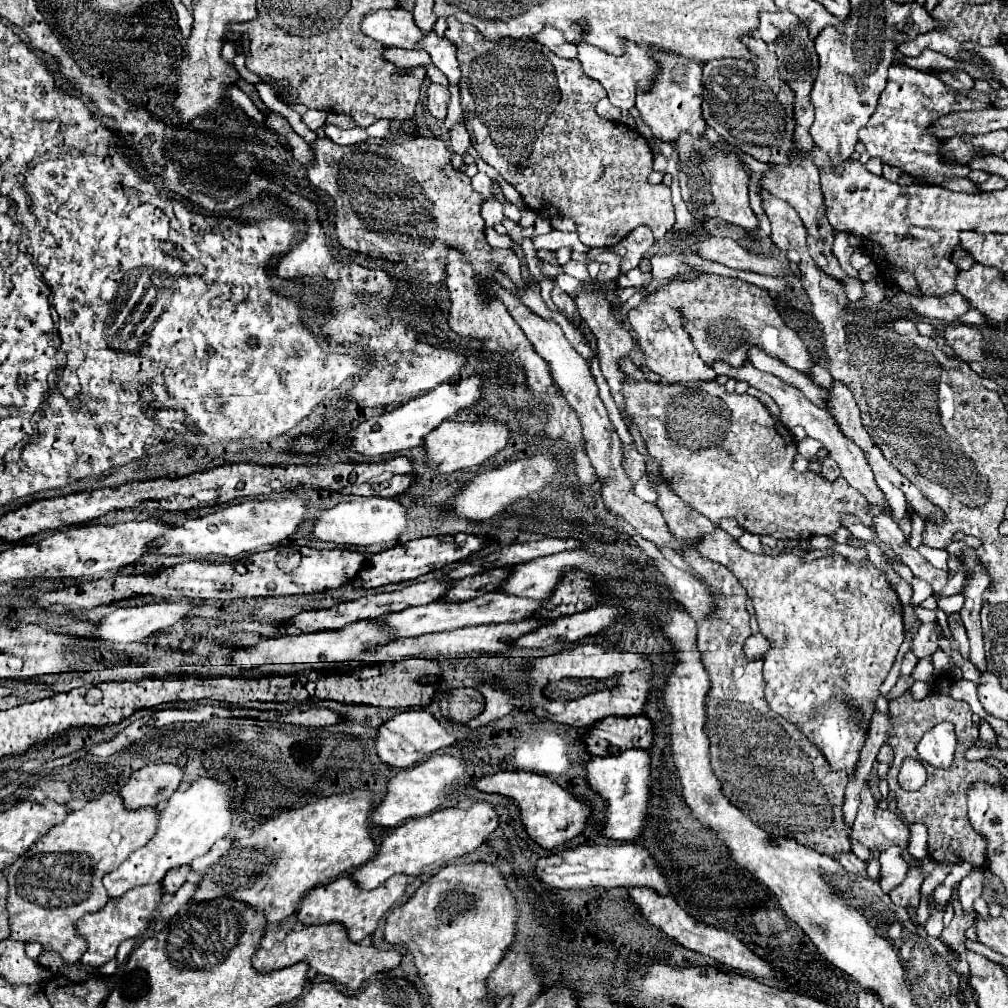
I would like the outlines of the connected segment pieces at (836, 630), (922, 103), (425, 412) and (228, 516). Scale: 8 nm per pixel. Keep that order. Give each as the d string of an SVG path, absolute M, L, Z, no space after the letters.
M722 529L704 537L698 551L710 561L728 567L752 599L760 633L772 643L772 649L764 655L764 699L770 709L794 723L818 745L832 769L846 769L848 777L852 777L862 741L866 739L866 729L874 715L878 687L892 669L904 641L902 605L886 573L872 563L850 563L842 555L826 555L814 561L802 561L800 555L794 553L780 553L776 557L764 553L754 555L742 549L740 543Z
M894 65L888 77L888 85L878 99L878 107L874 115L868 119L864 129L858 131L858 141L864 143L870 157L878 157L882 163L898 167L908 175L918 175L924 179L928 177L930 183L932 181L940 183L950 175L968 177L970 167L958 163L948 165L940 157L938 149L942 141L934 141L934 135L930 133L930 125L934 123L934 119L948 113L966 111L966 109L986 109L986 101L990 101L990 97L984 93L974 91L974 101L970 101L970 97L960 97L956 93L950 93L950 89L942 85L942 81L930 77L930 73L926 71Z
M478 375L464 379L458 385L442 383L436 389L432 389L420 397L414 397L408 403L392 409L390 413L370 417L368 421L360 423L356 429L346 433L344 445L348 445L350 451L368 455L368 457L378 457L378 455L388 455L388 453L398 453L404 449L418 447L422 443L422 437L426 437L426 433L430 433L430 429L438 427L444 419L452 417L456 411L474 405L480 399L480 385L482 385L482 379Z
M290 497L280 501L244 501L238 505L222 507L206 517L190 519L182 523L180 527L168 529L162 537L156 537L150 543L152 555L190 555L196 557L196 561L208 559L208 557L226 557L230 561L240 559L244 553L258 551L262 545L280 545L284 543L296 527L302 523L306 513L306 505L302 497Z

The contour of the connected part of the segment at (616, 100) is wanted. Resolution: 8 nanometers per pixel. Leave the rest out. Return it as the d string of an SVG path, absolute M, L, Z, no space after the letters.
M578 45L578 61L582 63L582 69L588 77L602 83L602 87L608 93L608 99L614 107L628 111L635 106L636 93L638 91L650 91L652 83L658 75L658 63L652 57L648 49L642 49L640 45L628 45L626 55L614 57L602 49L594 49L592 45Z

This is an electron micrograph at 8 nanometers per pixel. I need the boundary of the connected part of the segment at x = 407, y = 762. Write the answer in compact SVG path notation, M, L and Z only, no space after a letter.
M410 709L410 711L404 711L404 713L396 713L388 721L384 721L378 727L378 733L376 733L374 741L376 741L376 753L378 753L382 763L392 765L392 767L410 767L416 761L426 759L434 751L452 745L456 741L456 737L450 735L442 727L442 723L436 721L424 709Z

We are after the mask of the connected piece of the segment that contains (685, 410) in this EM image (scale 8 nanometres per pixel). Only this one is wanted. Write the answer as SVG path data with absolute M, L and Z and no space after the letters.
M626 377L624 379L624 387L622 387L622 397L624 397L624 415L638 427L640 431L640 437L644 439L646 443L646 451L650 457L656 459L658 467L660 467L660 475L662 479L668 483L668 487L686 503L690 505L694 511L706 515L710 521L718 523L718 519L722 517L734 517L738 521L738 525L748 531L748 533L756 533L756 535L770 535L774 539L810 539L814 535L830 535L832 531L836 531L840 527L840 515L844 513L852 513L856 515L864 525L870 525L874 513L880 513L882 509L878 509L876 505L870 505L856 489L850 489L850 485L846 485L846 481L842 481L840 476L840 468L837 463L831 458L825 458L822 462L822 468L820 474L824 477L820 477L818 473L796 473L792 469L792 461L794 461L794 455L796 455L796 441L792 437L792 433L780 425L778 419L774 419L768 409L752 395L738 395L738 393L728 393L722 385L718 385L716 381L698 381L694 385L658 385L658 383L650 383L648 379L634 379L634 377Z

